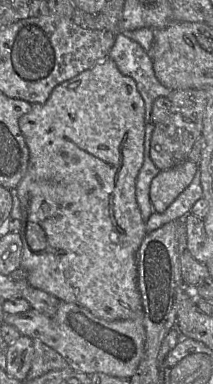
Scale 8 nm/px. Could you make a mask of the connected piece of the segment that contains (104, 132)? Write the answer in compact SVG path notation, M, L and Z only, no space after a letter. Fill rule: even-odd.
M107 57L92 68L57 85L45 103L32 104L30 112L19 119L19 128L29 149L28 169L16 188L20 200L22 219L19 235L23 249L21 267L27 272L27 283L44 291L61 302L77 304L94 316L106 321L136 318L141 313L141 295L138 290L138 251L147 235L145 222L136 200L136 179L144 161L145 105L136 82L123 75L114 61Z

